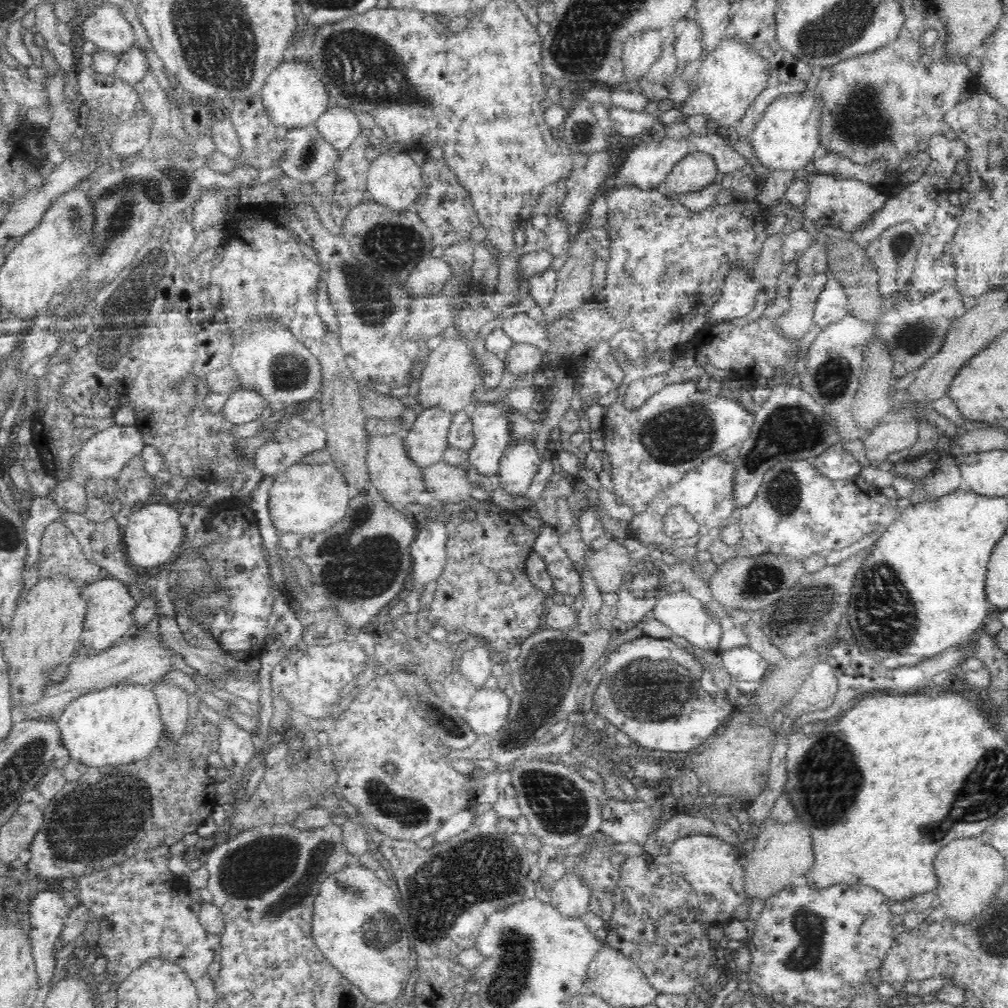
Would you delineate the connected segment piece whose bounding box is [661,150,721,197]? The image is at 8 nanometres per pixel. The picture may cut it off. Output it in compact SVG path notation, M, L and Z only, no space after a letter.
M696 150L676 164L661 188L676 197L699 192L720 178L714 158Z

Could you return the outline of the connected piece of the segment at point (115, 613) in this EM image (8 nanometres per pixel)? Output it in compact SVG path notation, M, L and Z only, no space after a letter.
M103 575L98 582L84 588L84 598L88 600L88 616L86 616L86 624L82 632L84 646L102 652L110 648L112 644L123 640L124 634L135 631L137 620L134 620L136 618L134 608L139 608L136 606L138 602L130 596L129 586L120 579Z

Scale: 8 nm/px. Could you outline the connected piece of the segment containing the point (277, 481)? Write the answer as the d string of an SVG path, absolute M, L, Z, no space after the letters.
M296 464L274 479L270 488L270 516L279 532L300 536L320 534L344 518L353 495L335 464Z

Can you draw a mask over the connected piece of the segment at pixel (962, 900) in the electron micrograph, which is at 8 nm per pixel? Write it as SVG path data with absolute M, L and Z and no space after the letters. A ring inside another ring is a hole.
M956 840L948 844L948 848L942 848L936 858L936 875L938 876L938 888L936 889L936 904L940 904L946 909L947 916L957 924L968 924L976 920L978 916L983 916L984 912L990 908L998 890L1004 884L1006 876L1006 859L990 844L978 844L976 840Z

